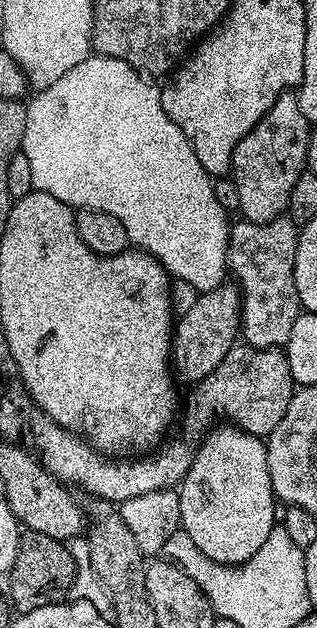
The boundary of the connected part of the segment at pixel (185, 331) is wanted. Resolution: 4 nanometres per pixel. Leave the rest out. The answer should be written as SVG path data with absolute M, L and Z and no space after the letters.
M223 284L215 290L199 293L195 298L198 299L183 314L181 311L174 328L172 366L179 383L197 384L216 372L224 356L228 356L240 338L242 292L237 285Z

